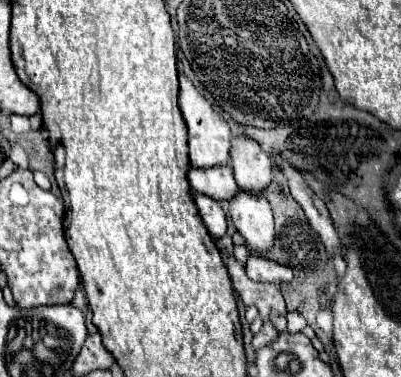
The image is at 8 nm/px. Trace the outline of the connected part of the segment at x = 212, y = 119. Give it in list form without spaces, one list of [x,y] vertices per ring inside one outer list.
[[[179,74],[179,106],[183,112],[183,118],[189,128],[189,156],[193,168],[209,170],[213,166],[223,166],[229,164],[229,146],[231,146],[231,132],[225,122],[225,118],[215,110],[215,106],[205,100],[191,80],[187,80],[183,74]]]

